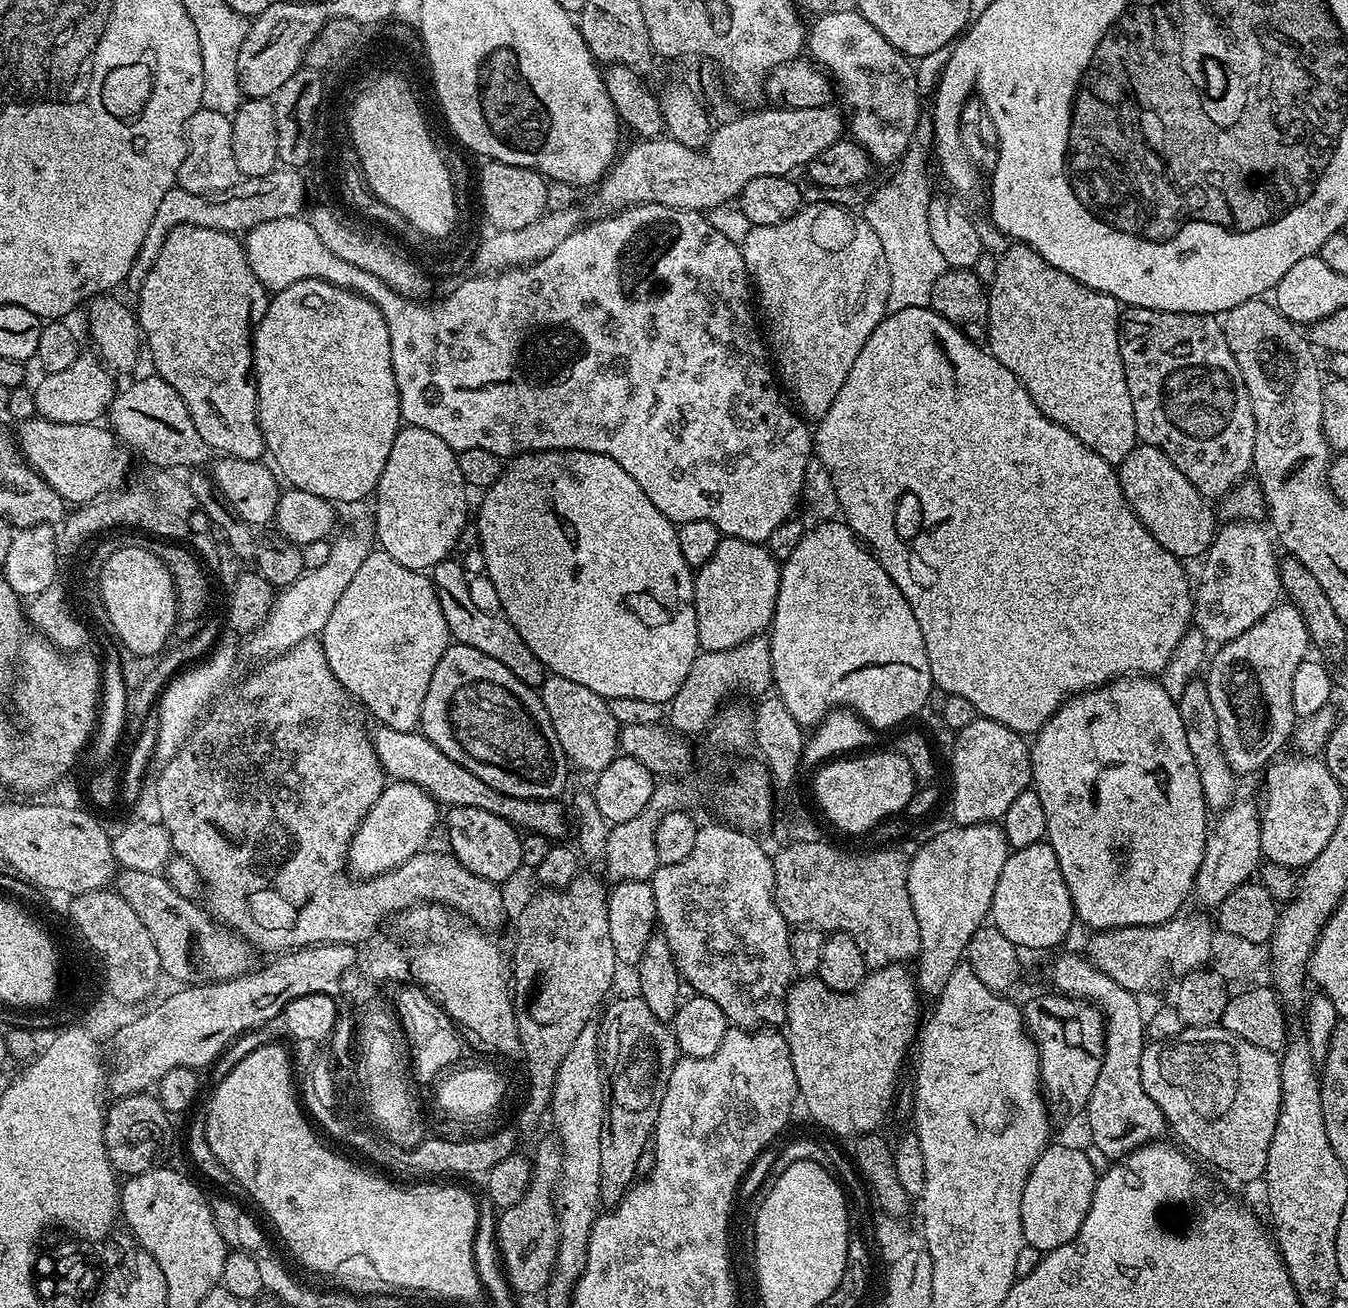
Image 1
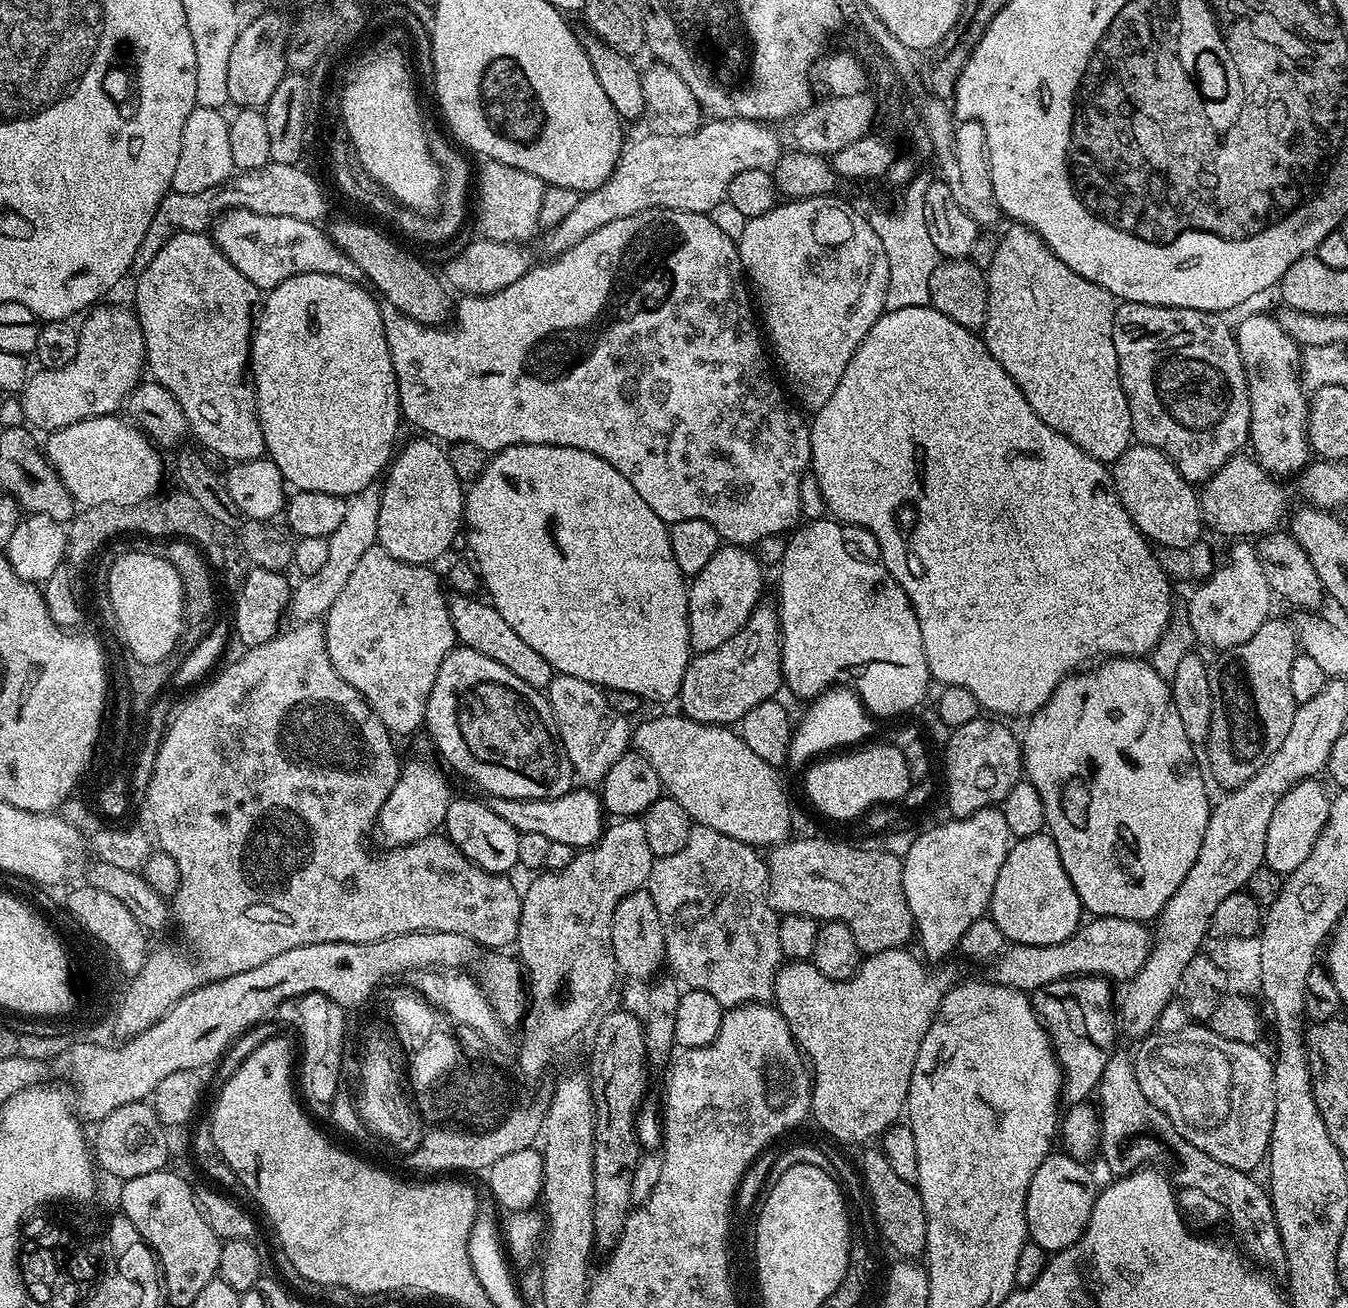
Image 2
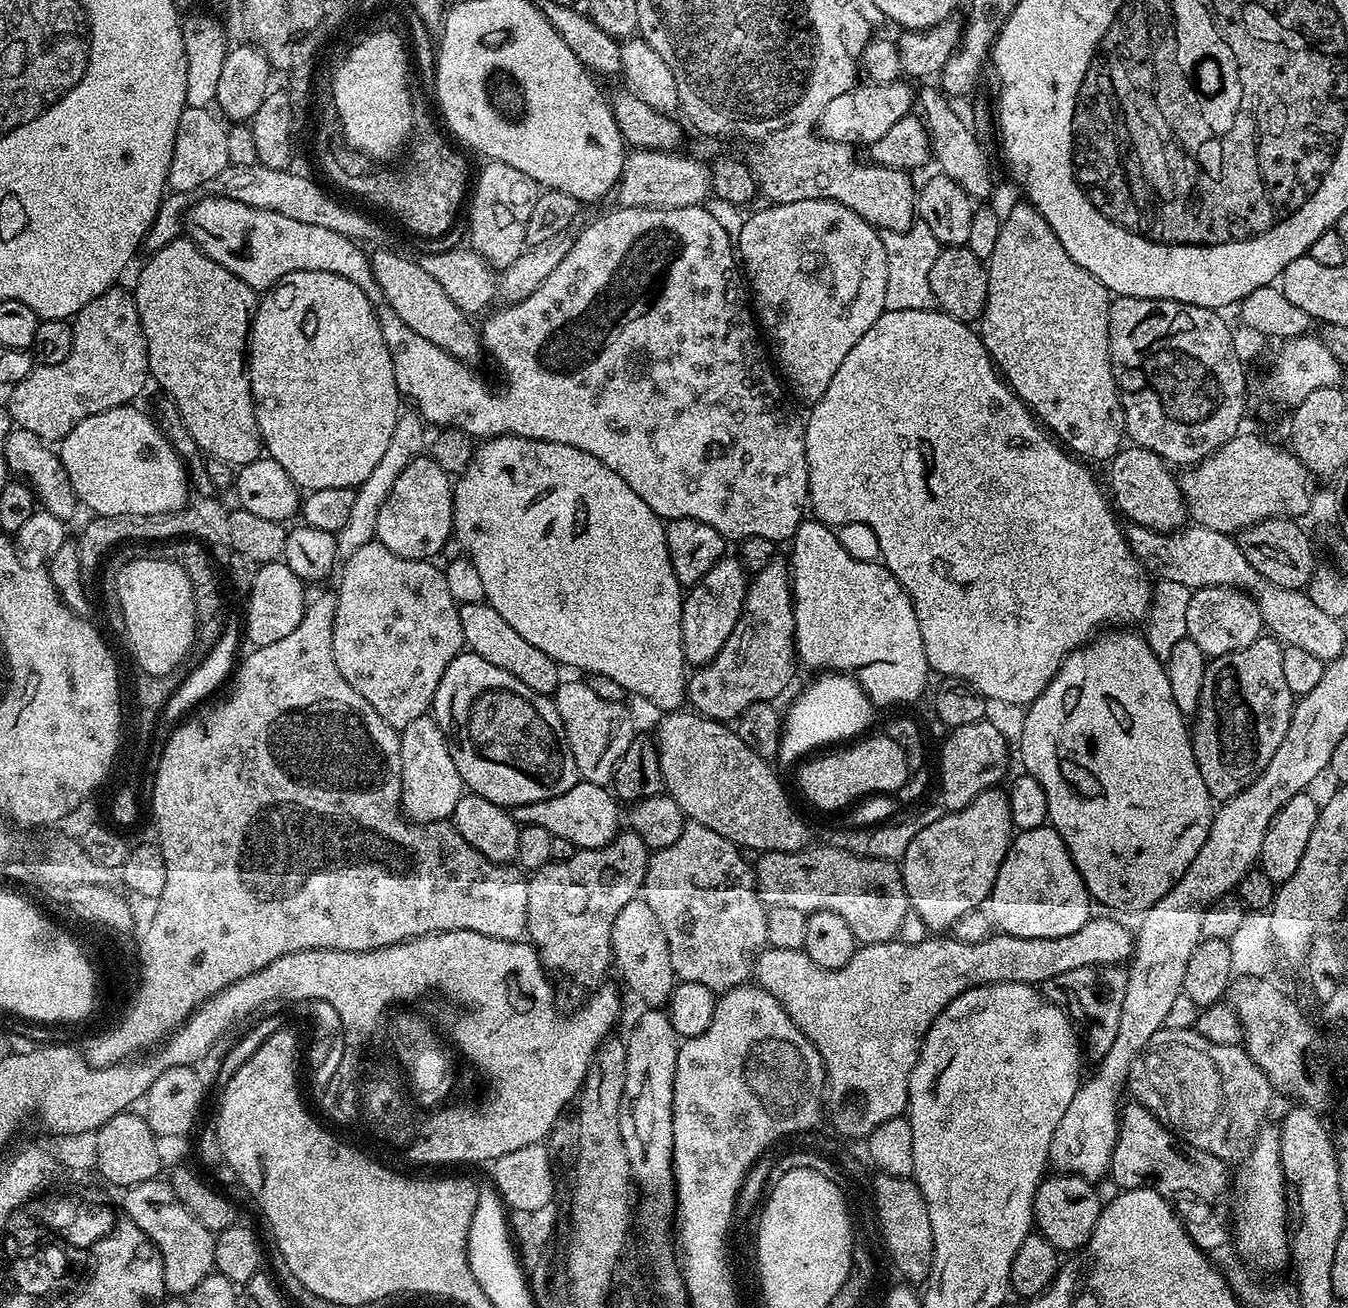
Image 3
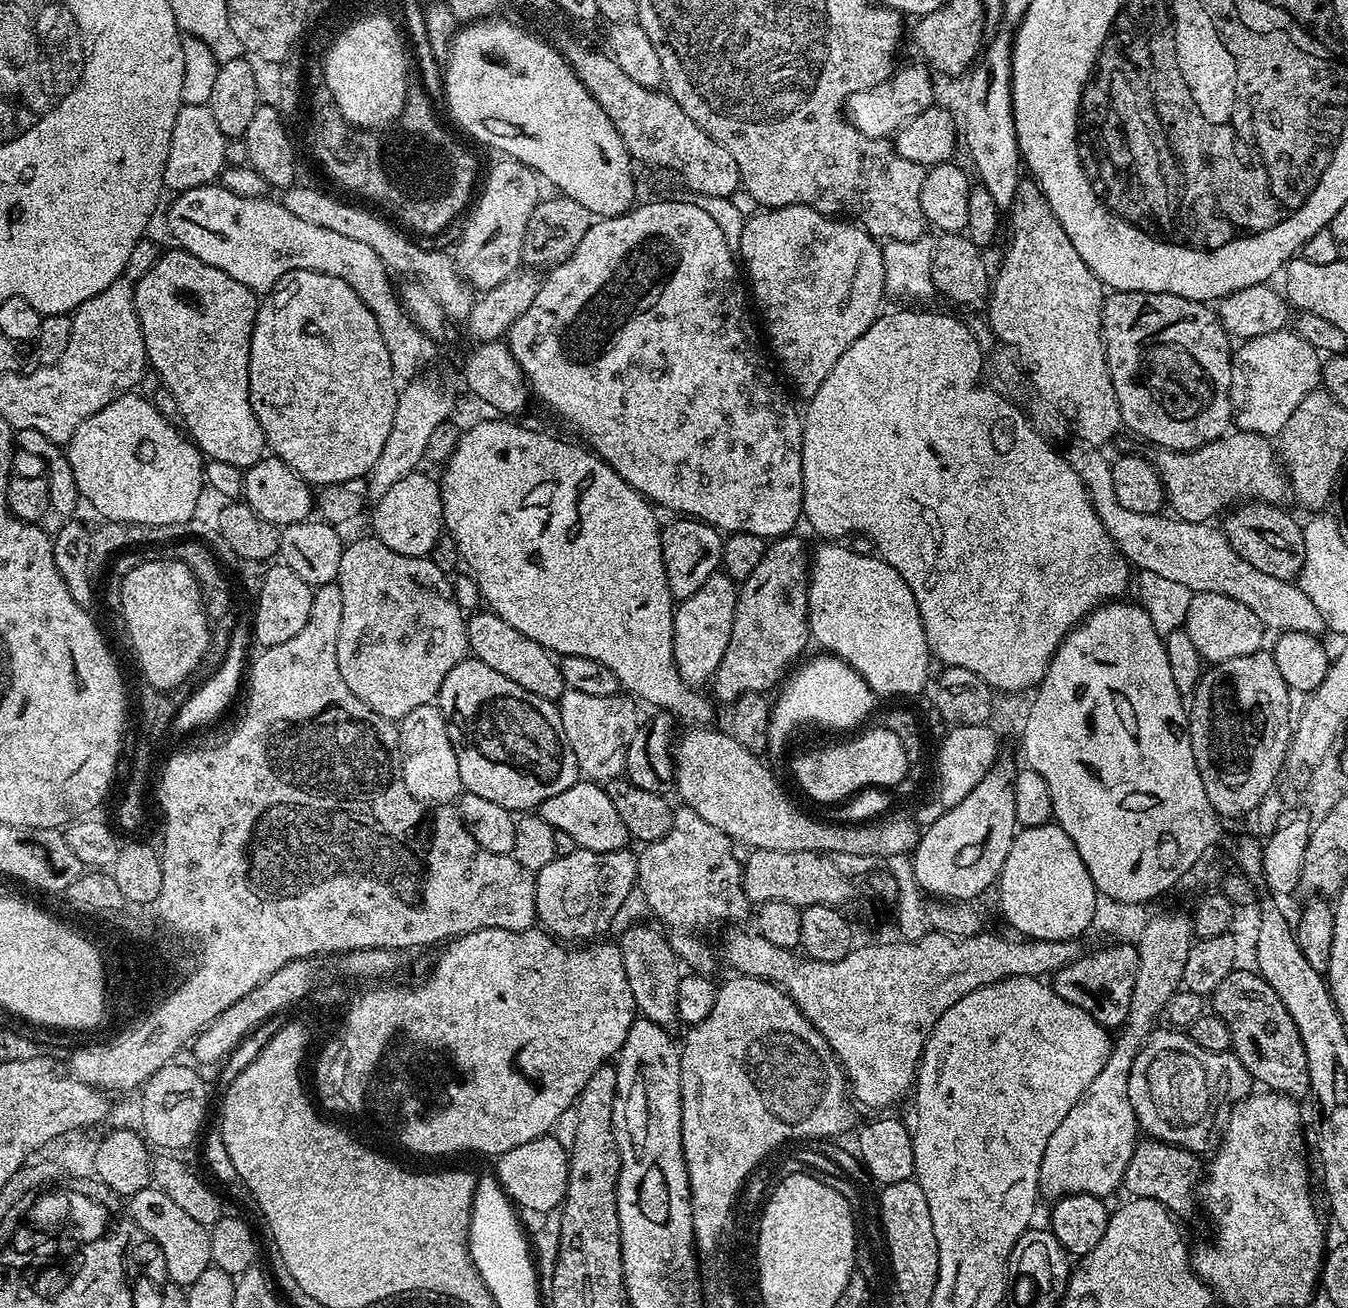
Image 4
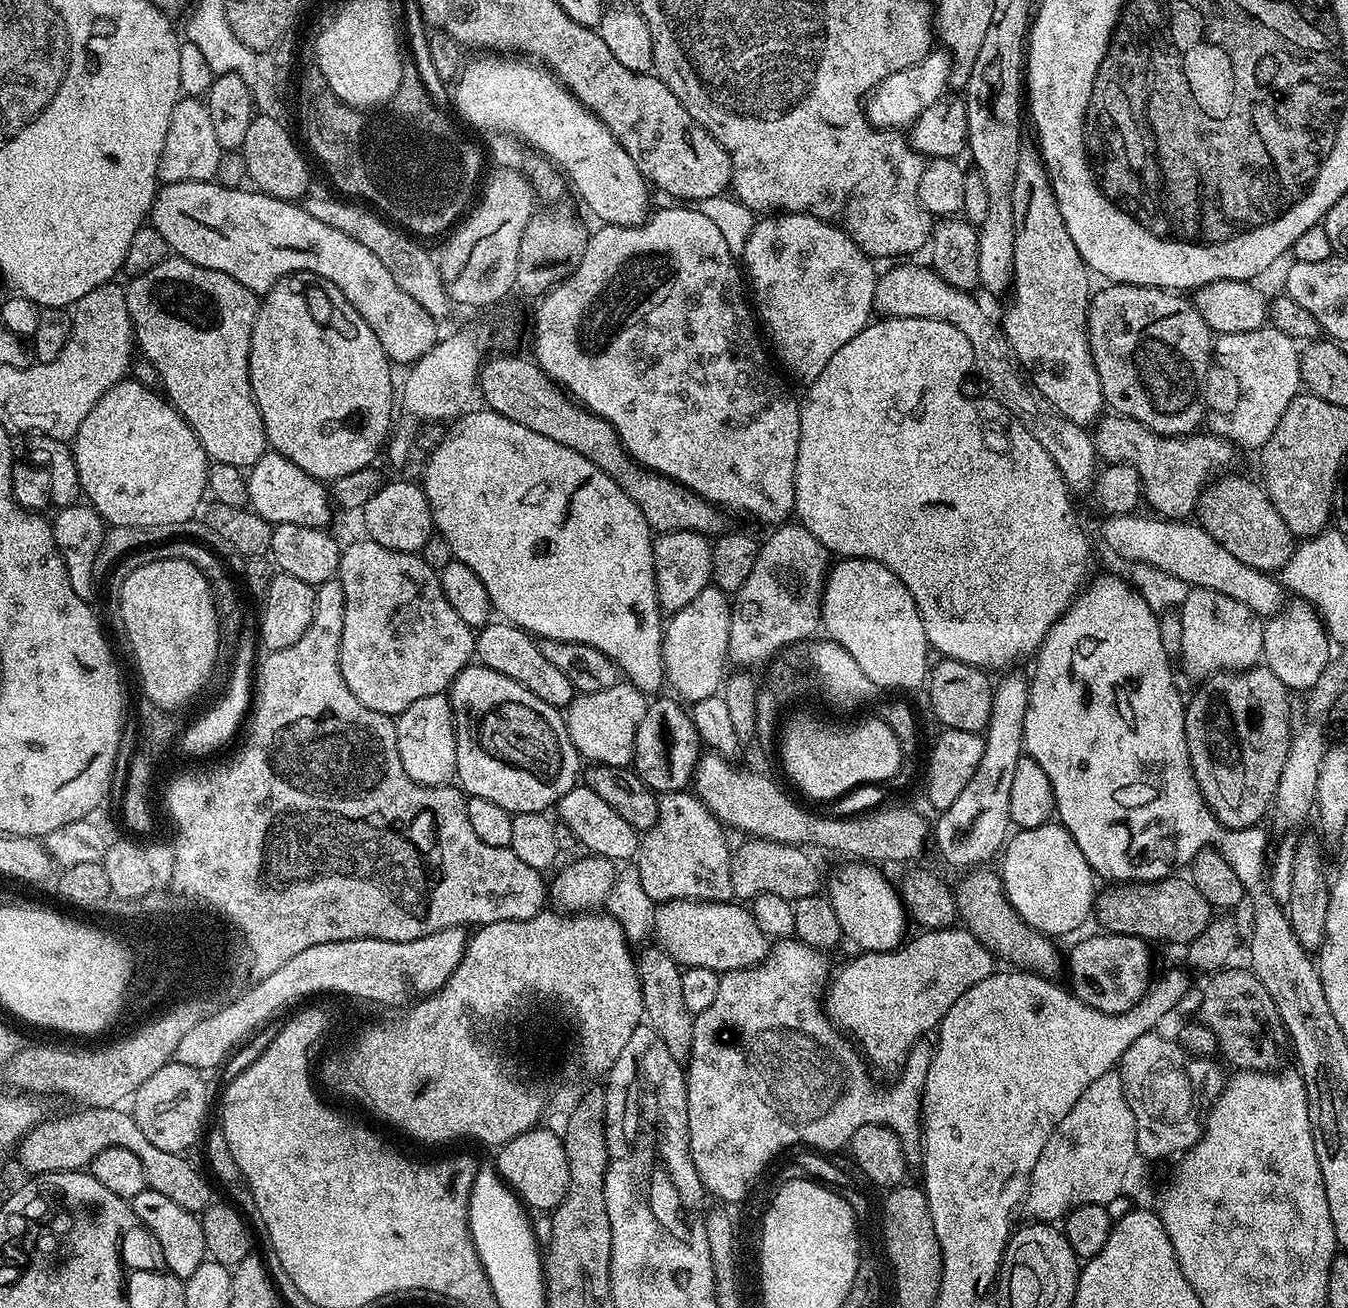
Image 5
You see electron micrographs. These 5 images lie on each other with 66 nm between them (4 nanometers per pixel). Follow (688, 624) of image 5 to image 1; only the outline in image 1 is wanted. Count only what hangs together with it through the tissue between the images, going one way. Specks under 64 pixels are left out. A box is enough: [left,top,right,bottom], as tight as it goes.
[694,537,780,651]

